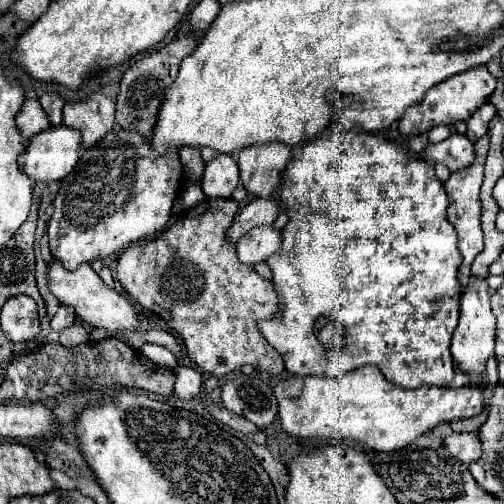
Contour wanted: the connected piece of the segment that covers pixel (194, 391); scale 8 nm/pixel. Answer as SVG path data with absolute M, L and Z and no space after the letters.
M176 366L172 372L176 376L174 396L180 400L194 400L202 388L202 374L188 366Z

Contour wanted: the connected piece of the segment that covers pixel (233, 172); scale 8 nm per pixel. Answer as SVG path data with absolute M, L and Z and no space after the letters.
M218 154L212 162L206 164L200 186L208 198L230 198L238 182L240 172L236 160L228 154Z

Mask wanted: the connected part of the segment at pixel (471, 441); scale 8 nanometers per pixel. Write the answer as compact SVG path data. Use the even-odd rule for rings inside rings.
M450 432L444 438L444 446L452 456L460 458L466 464L476 462L476 458L482 456L482 444L478 442L478 434L474 432L462 432L462 434Z

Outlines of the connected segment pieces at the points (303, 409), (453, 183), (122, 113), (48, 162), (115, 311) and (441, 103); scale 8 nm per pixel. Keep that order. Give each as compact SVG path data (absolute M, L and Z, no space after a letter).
M362 366L338 378L300 378L292 376L276 384L278 418L288 436L294 438L332 438L354 440L376 452L392 452L412 444L440 422L472 418L482 412L480 388L440 388L420 386L406 390L388 382L378 366Z
M488 134L484 138L480 138L474 148L476 148L474 164L468 166L466 170L452 172L450 178L444 184L446 194L450 196L450 206L448 206L446 218L458 232L458 250L462 254L462 266L460 266L460 274L458 274L462 286L466 286L466 282L470 278L470 266L472 266L474 258L482 252L482 246L484 246L482 226L480 226L480 198L478 198L478 194L480 194L480 186L482 186L482 178L484 178L482 170L484 170L484 160L486 160L486 154L488 154Z
M184 34L178 36L174 42L166 44L164 48L160 48L158 52L150 52L144 54L140 60L136 60L124 74L122 82L120 82L120 94L116 98L116 122L124 128L124 130L134 130L142 136L150 136L152 128L156 124L156 116L158 116L158 108L162 104L162 98L168 90L168 86L174 82L180 62L184 56L188 56L198 44L196 36Z
M68 126L48 128L32 138L26 152L18 156L18 166L34 182L62 180L78 162L78 152L78 130L68 130Z
M52 260L52 264L48 266L48 286L50 286L50 292L62 304L72 306L76 310L76 314L78 314L80 320L84 320L92 328L104 328L104 330L108 330L108 334L112 338L118 338L118 334L124 332L124 330L136 332L138 326L140 326L140 320L138 320L138 314L136 314L134 306L122 294L118 294L112 288L104 286L104 282L92 270L90 264L82 264L76 272L70 272L58 260Z
M478 66L474 70L456 74L454 78L448 78L446 82L434 86L430 92L426 92L422 102L416 102L406 110L406 114L400 118L400 132L404 136L416 136L416 134L426 134L430 128L440 126L440 124L456 124L456 122L466 122L478 106L484 104L484 100L496 90L496 78L486 70L486 66Z

